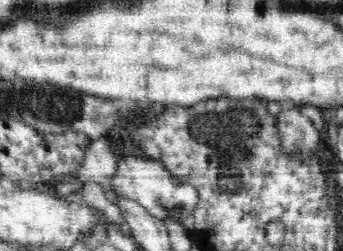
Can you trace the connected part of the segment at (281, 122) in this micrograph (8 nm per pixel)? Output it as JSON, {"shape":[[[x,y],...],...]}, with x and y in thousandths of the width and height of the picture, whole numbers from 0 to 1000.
{"shape":[[[878,426],[819,442],[808,458],[808,510],[825,606],[872,606],[878,637],[918,622],[918,594],[936,554],[933,518],[924,522],[901,466],[878,446]]]}

